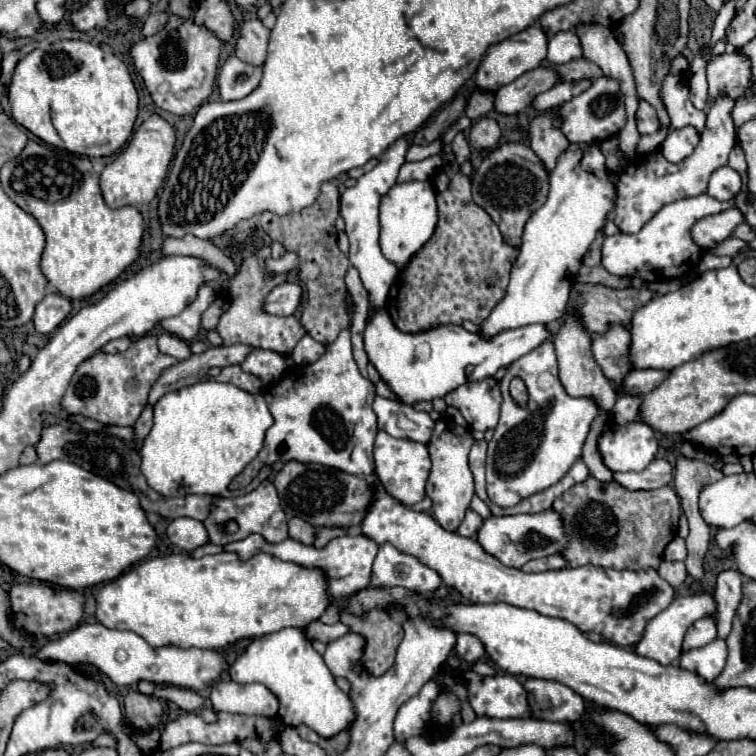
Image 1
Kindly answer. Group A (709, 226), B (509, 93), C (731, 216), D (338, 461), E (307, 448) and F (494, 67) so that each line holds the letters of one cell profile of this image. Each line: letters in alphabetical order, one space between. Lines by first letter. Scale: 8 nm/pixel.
A C
B
D E
F

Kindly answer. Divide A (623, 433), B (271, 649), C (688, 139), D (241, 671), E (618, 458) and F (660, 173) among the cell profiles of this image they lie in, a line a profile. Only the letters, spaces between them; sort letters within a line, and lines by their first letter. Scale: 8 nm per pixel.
A E
B D
C
F

